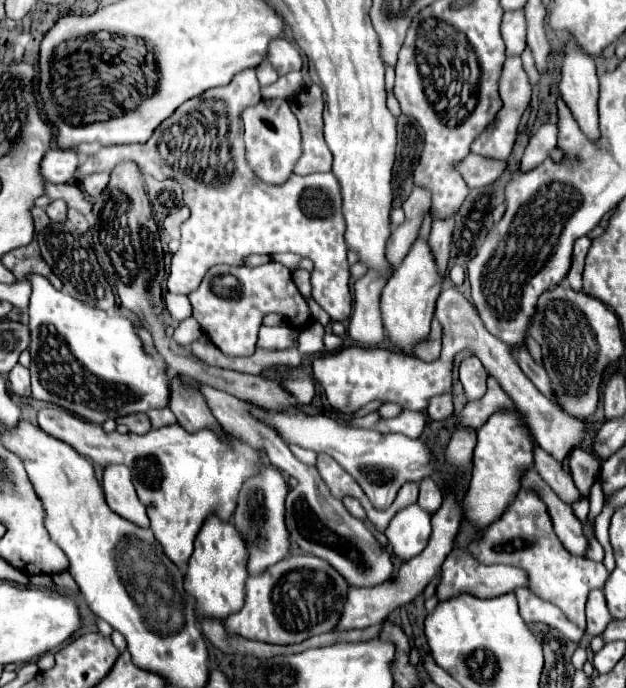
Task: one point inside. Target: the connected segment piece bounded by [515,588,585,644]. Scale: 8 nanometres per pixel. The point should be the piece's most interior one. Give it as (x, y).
(533, 609)

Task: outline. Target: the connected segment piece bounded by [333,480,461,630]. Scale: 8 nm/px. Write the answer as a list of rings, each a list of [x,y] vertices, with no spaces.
[[[441,480],[441,484],[443,484],[443,506],[435,514],[431,514],[433,532],[431,532],[427,548],[421,554],[417,554],[415,558],[403,562],[395,578],[391,578],[383,584],[371,586],[371,588],[351,586],[345,606],[341,610],[341,622],[333,630],[355,630],[355,628],[361,630],[361,628],[367,628],[373,624],[381,624],[395,608],[405,606],[415,596],[419,596],[425,590],[425,586],[439,574],[439,568],[441,568],[445,556],[455,546],[455,534],[459,532],[459,524],[461,524],[461,506],[457,506],[457,494],[453,494],[453,490],[449,490],[449,486],[445,486],[445,480]]]

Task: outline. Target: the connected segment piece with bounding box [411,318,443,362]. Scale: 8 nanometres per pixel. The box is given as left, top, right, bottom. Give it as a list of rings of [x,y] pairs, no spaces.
[[[433,318],[433,324],[431,324],[431,334],[425,342],[417,344],[411,348],[413,356],[429,362],[429,360],[437,360],[439,354],[441,354],[441,338],[443,338],[443,330],[441,330],[441,324],[437,322],[437,318]]]

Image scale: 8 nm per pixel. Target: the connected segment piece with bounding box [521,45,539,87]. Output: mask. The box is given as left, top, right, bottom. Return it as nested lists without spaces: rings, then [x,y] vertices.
[[[526,45],[525,50],[521,54],[521,59],[523,62],[523,67],[529,76],[529,82],[531,86],[535,86],[539,80],[539,73],[535,67],[534,58],[531,49]]]

